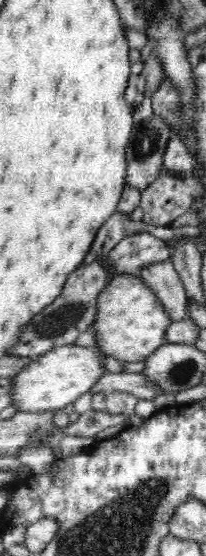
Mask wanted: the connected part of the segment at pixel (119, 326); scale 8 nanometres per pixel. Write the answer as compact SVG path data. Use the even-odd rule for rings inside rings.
M115 274L97 298L97 316L92 326L95 345L105 356L123 362L143 361L164 345L167 326L171 323L169 313L140 276Z

